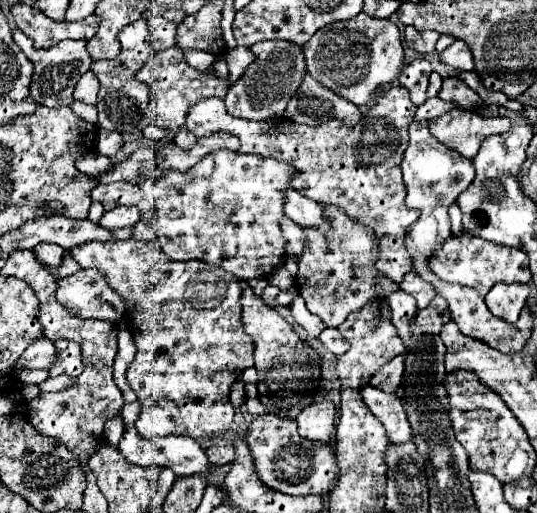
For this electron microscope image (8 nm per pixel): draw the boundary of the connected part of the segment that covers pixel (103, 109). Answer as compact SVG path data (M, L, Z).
M138 19L136 23L126 25L120 35L120 53L112 61L94 61L90 65L90 71L100 81L100 95L98 95L98 119L102 129L114 129L118 133L140 133L146 125L154 123L154 97L150 95L150 89L136 81L136 71L150 59L152 47L150 47L150 35L146 19Z

